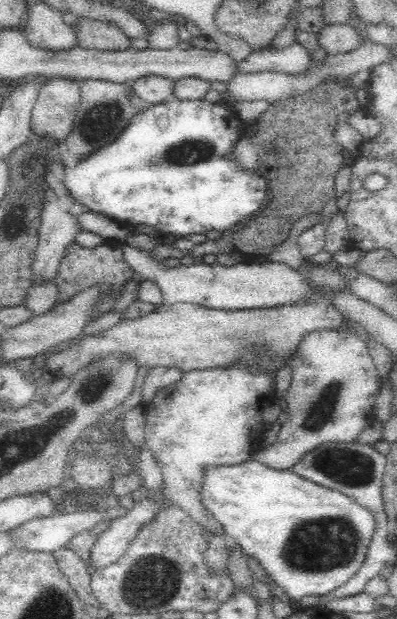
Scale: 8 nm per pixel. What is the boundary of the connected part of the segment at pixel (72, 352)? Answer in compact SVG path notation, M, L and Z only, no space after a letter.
M314 263L311 266L301 267L298 272L303 287L305 287L305 296L298 297L298 300L267 308L242 310L212 309L189 301L176 302L170 306L160 304L152 313L140 317L136 321L124 321L124 323L120 321L97 337L82 335L77 341L69 342L63 347L49 352L46 367L54 373L56 379L63 375L70 377L78 367L91 358L92 354L103 354L110 350L128 350L138 354L140 365L150 365L150 367L156 367L156 365L174 366L184 372L220 367L223 370L225 368L241 369L241 371L249 373L260 372L276 376L282 367L288 367L292 363L302 341L310 333L334 330L357 335L358 329L362 329L360 325L356 325L356 320L350 318L336 305L338 295L352 294L350 279L346 277L346 273L342 273L340 265Z

